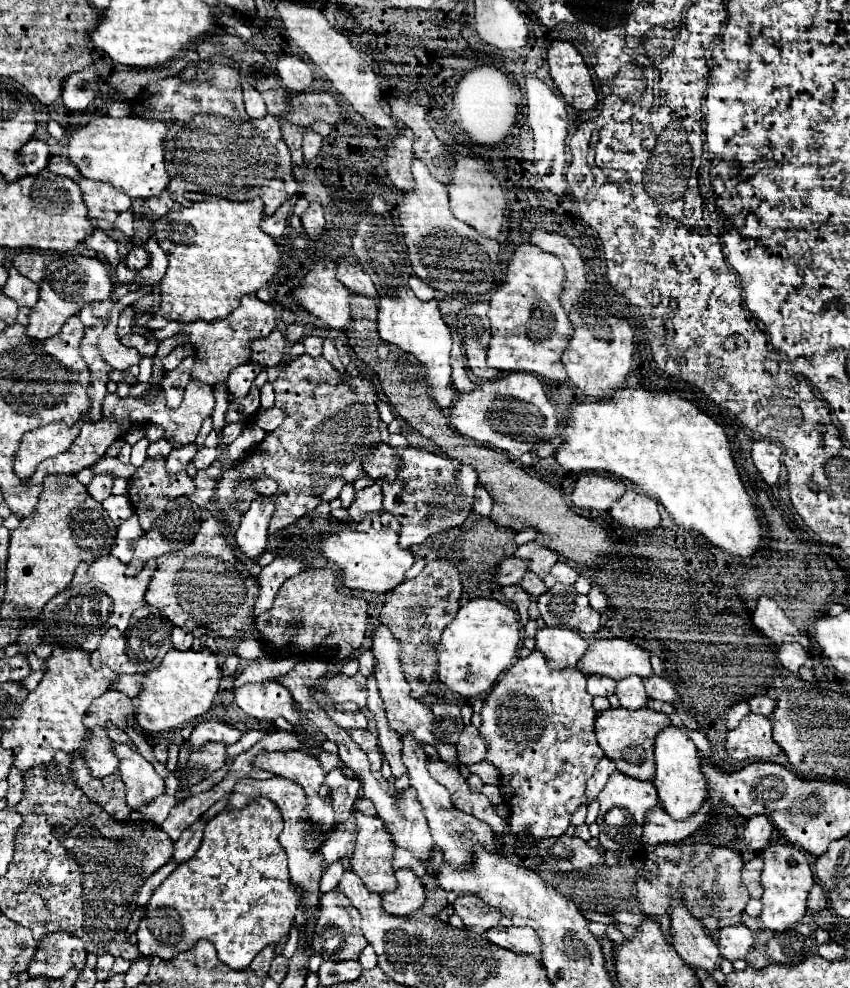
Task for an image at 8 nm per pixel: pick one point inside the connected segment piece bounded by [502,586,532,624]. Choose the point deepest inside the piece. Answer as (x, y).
(515, 594)

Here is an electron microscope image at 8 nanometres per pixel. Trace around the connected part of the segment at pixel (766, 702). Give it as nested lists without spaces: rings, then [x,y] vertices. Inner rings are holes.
[[[759,694],[753,696],[748,700],[748,706],[750,706],[750,712],[754,714],[764,714],[764,716],[770,716],[772,710],[774,710],[774,700],[768,698],[766,694]]]

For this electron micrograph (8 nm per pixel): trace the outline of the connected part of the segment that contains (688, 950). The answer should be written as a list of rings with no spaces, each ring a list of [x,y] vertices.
[[[680,898],[670,902],[670,930],[672,944],[680,958],[692,968],[706,968],[712,972],[720,964],[720,952],[702,920],[690,916]]]

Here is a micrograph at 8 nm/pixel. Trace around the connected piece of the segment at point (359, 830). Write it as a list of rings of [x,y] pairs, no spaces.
[[[354,812],[354,814],[356,814],[356,846],[350,856],[350,870],[362,878],[364,886],[370,892],[378,892],[378,894],[390,892],[396,886],[394,868],[392,868],[394,844],[390,842],[388,832],[384,830],[386,826],[378,816],[364,816],[360,812]]]

